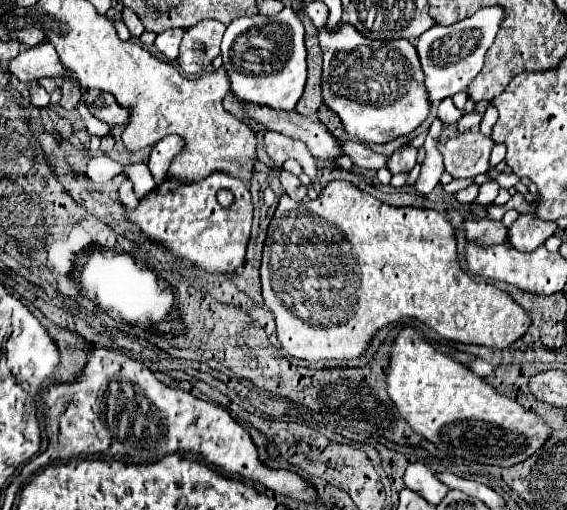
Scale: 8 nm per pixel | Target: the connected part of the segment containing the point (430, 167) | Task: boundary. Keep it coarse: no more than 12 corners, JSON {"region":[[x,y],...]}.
{"region":[[435,119],[425,139],[425,161],[415,181],[429,195],[445,171],[437,141],[443,121]]}

